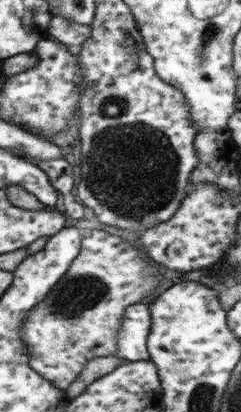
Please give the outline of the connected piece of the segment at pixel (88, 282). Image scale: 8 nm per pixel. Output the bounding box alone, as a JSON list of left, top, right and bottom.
[19,230,162,390]

